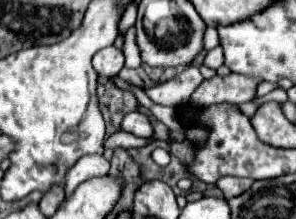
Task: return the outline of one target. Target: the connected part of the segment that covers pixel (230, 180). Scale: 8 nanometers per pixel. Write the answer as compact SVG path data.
M224 176L224 178L220 178L220 180L216 182L216 186L222 190L224 198L230 200L230 198L234 198L234 196L246 192L246 190L252 186L252 182L254 182L252 178L234 178L234 176Z

